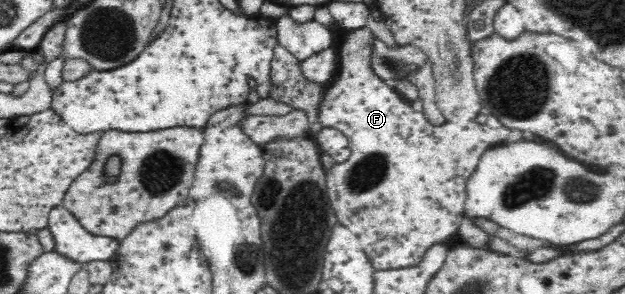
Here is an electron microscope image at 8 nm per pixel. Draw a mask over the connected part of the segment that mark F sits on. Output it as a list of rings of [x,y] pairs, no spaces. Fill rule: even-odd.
[[[360,27],[345,35],[341,50],[330,46],[301,61],[300,68],[308,80],[324,85],[332,79],[340,53],[340,75],[324,93],[323,102],[317,109],[318,123],[323,128],[339,129],[348,138],[351,152],[346,161],[325,170],[326,195],[339,224],[357,237],[370,265],[375,271],[384,271],[416,266],[427,249],[438,243],[446,243],[448,237],[456,235],[463,218],[466,180],[486,149],[499,142],[540,137],[504,125],[492,128],[473,120],[460,125],[446,121],[443,124],[430,123],[423,111],[415,111],[389,81],[374,72],[372,55],[376,41],[376,35],[368,27]]]

